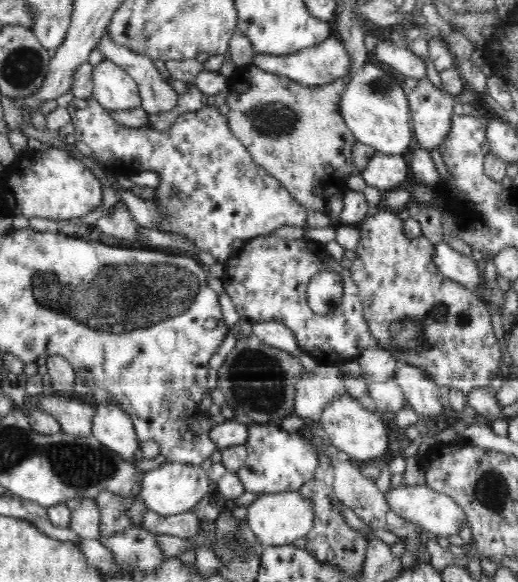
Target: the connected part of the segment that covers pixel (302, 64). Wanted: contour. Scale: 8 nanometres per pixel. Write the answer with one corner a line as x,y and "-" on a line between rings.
335,35
319,42
316,46
289,55
278,56
257,53
256,58
254,58
254,66
265,72
287,77
306,87
323,87
324,84
331,84
340,78
346,78
352,70
347,48
343,41

